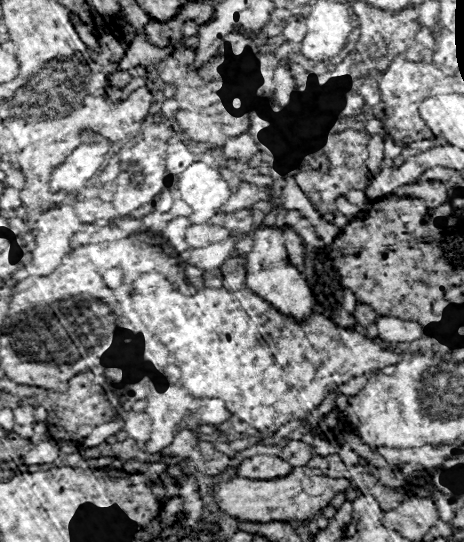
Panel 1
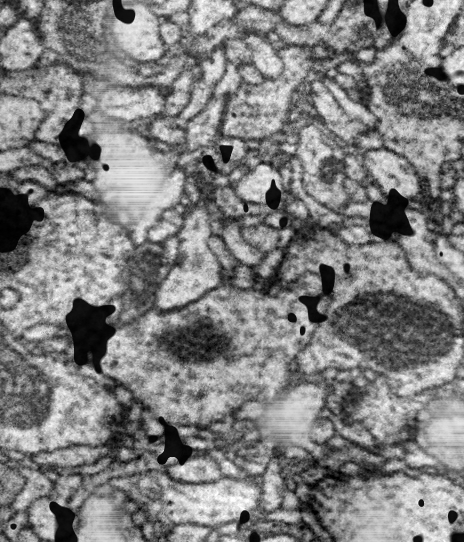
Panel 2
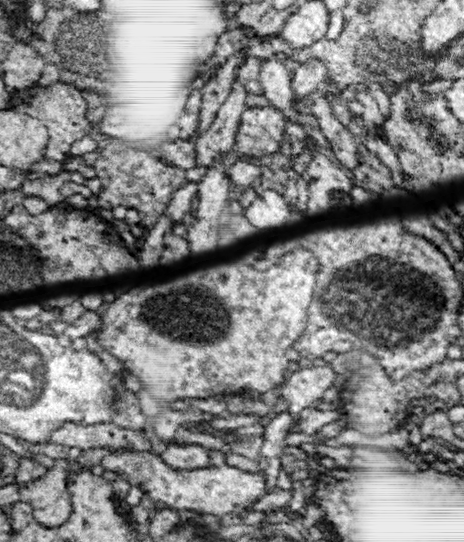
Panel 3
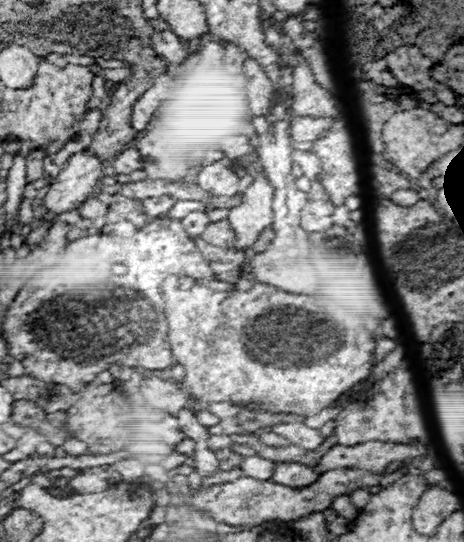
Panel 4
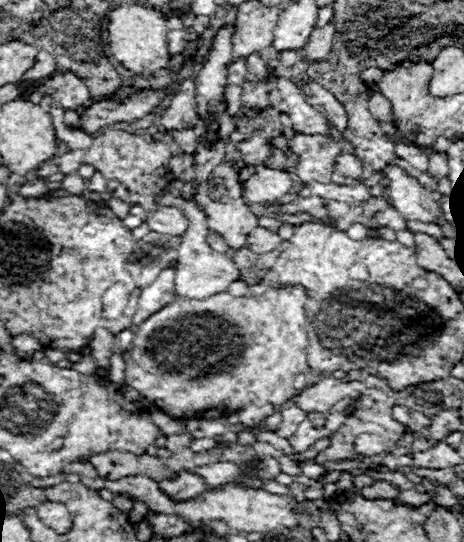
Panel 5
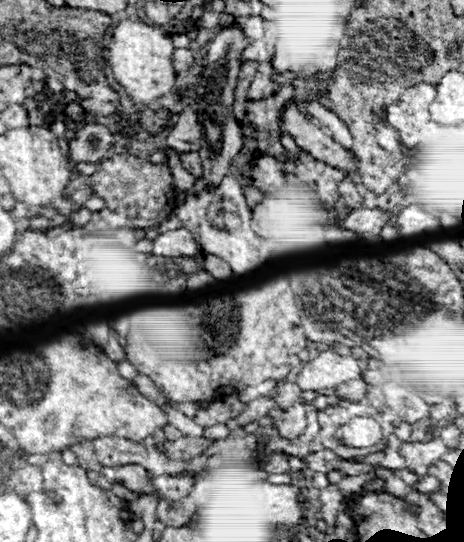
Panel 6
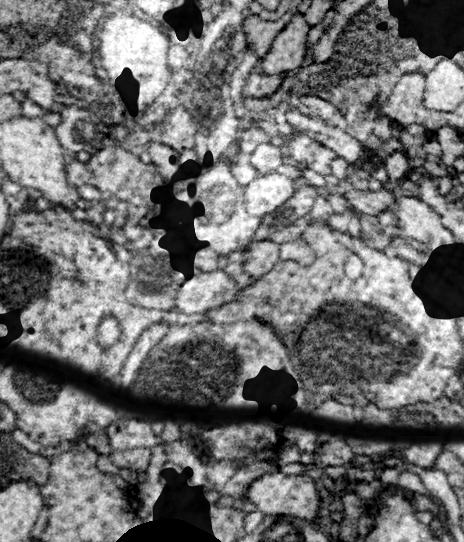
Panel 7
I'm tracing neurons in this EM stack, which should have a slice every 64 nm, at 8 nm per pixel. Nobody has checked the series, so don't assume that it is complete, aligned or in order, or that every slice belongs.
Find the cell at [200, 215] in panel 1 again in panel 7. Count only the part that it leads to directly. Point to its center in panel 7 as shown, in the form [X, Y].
[264, 194]

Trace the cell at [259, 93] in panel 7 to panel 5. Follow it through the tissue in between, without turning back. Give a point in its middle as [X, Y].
[257, 71]

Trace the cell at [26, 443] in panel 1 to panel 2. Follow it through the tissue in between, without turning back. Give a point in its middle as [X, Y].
[457, 459]

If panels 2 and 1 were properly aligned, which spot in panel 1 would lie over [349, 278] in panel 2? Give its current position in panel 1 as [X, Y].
[114, 278]

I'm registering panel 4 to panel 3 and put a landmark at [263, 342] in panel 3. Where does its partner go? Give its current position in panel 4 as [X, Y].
[211, 357]

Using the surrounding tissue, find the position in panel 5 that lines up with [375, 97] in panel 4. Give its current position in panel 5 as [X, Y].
[50, 87]

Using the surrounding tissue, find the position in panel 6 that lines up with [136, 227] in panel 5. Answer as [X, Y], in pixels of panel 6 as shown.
[141, 253]

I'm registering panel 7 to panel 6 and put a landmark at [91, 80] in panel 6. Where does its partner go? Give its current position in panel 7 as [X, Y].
[84, 70]

